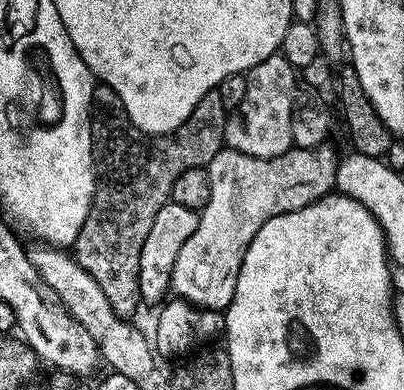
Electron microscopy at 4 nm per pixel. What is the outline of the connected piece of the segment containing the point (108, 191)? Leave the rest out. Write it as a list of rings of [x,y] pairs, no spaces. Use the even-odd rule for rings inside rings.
[[[96,83],[91,95],[91,151],[95,154],[95,196],[91,199],[91,209],[75,239],[73,255],[76,262],[94,278],[97,286],[105,290],[105,298],[109,298],[109,306],[113,306],[118,316],[134,317],[134,312],[141,308],[141,246],[145,246],[145,238],[153,226],[157,210],[161,210],[161,206],[170,201],[173,182],[177,182],[177,178],[181,178],[185,170],[206,168],[225,147],[223,134],[228,115],[229,110],[225,102],[221,102],[221,94],[216,90],[205,94],[205,98],[197,102],[193,114],[189,114],[189,118],[185,118],[185,122],[181,122],[177,130],[166,132],[163,136],[151,136],[127,117],[121,98],[108,84]],[[95,232],[107,232],[107,240],[95,240]]]

